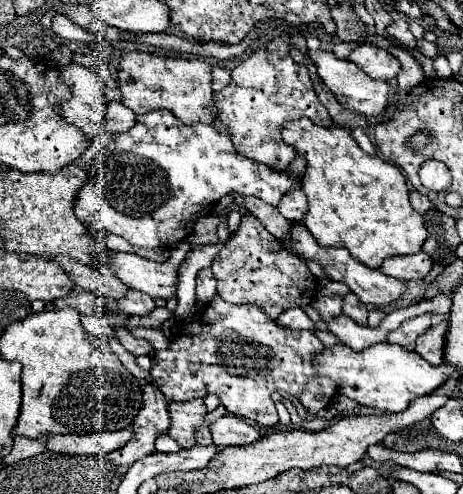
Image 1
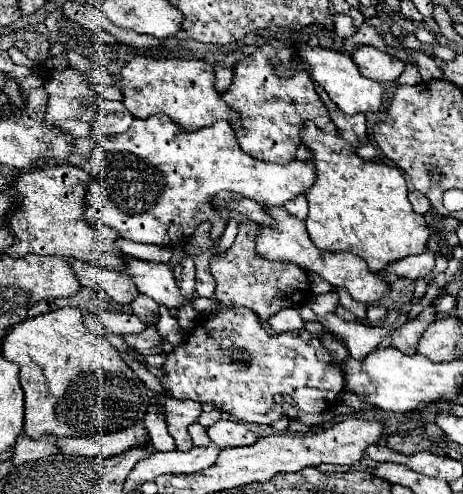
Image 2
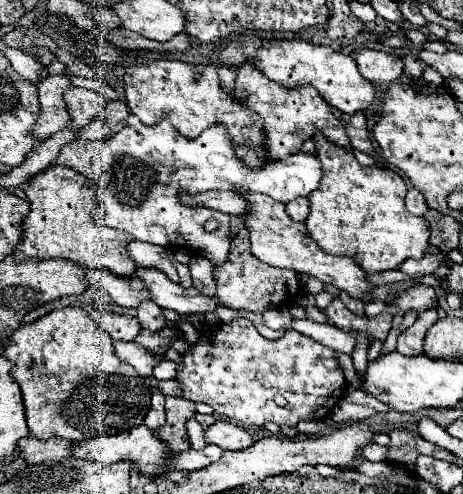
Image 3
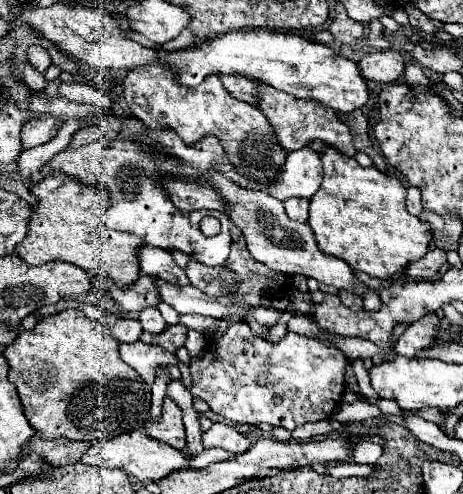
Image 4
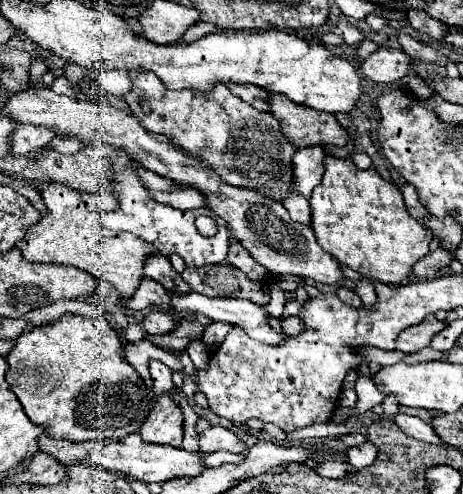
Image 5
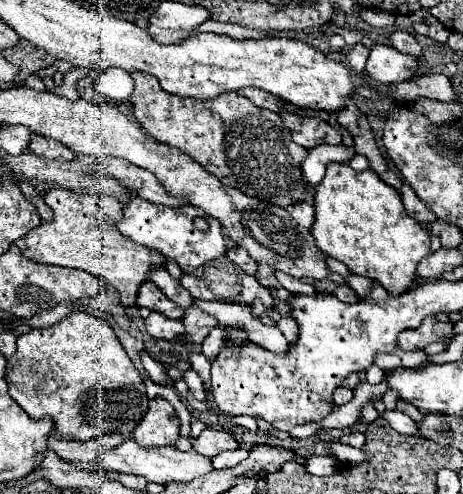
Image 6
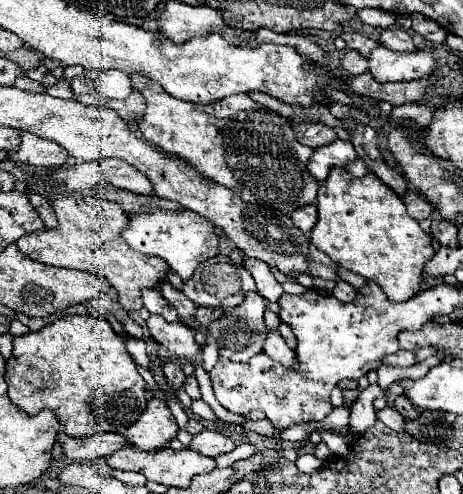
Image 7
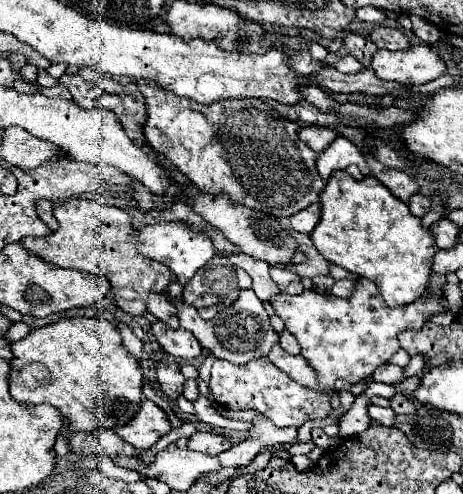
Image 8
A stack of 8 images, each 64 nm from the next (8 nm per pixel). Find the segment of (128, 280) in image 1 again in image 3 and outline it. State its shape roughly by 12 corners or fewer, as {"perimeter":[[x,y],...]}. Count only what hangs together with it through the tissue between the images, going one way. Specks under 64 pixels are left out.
{"perimeter":[[138,268],[162,308],[180,316],[214,312],[220,302],[198,288],[174,284],[162,272]]}

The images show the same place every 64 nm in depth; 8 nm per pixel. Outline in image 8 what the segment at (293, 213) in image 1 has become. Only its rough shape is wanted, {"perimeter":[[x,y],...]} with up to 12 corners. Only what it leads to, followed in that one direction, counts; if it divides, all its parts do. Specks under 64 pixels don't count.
{"perimeter":[[320,204],[290,218],[296,232],[310,234],[320,220]]}

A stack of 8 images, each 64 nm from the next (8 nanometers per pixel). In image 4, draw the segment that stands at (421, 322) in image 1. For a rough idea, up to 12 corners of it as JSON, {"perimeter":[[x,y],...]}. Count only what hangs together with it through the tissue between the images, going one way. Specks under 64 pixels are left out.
{"perimeter":[[436,314],[410,324],[394,344],[400,356],[414,358],[434,344]]}

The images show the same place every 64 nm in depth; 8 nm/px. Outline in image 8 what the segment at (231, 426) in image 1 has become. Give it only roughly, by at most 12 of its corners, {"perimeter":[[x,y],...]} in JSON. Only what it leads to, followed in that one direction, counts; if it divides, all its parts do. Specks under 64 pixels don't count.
{"perimeter":[[196,432],[188,450],[218,456],[232,444],[212,432]]}

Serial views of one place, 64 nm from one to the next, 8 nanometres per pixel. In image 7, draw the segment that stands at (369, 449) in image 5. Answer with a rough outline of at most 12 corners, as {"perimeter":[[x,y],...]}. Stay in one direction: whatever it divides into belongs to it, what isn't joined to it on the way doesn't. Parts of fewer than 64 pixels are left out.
{"perimeter":[[322,432],[322,440],[332,454],[348,456],[348,444],[342,434]]}

